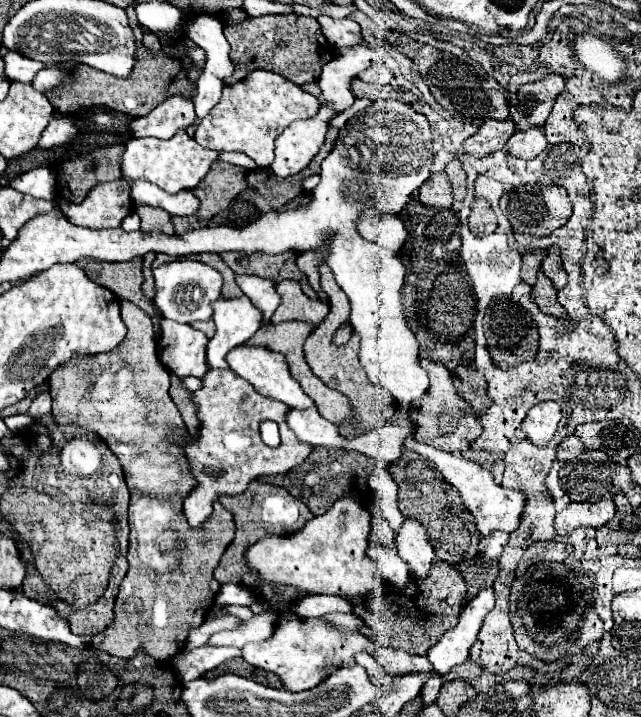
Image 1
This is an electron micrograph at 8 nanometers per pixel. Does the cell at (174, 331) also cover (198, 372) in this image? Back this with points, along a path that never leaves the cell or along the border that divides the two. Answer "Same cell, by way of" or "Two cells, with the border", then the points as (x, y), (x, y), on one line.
Same cell, by way of (182, 343)

